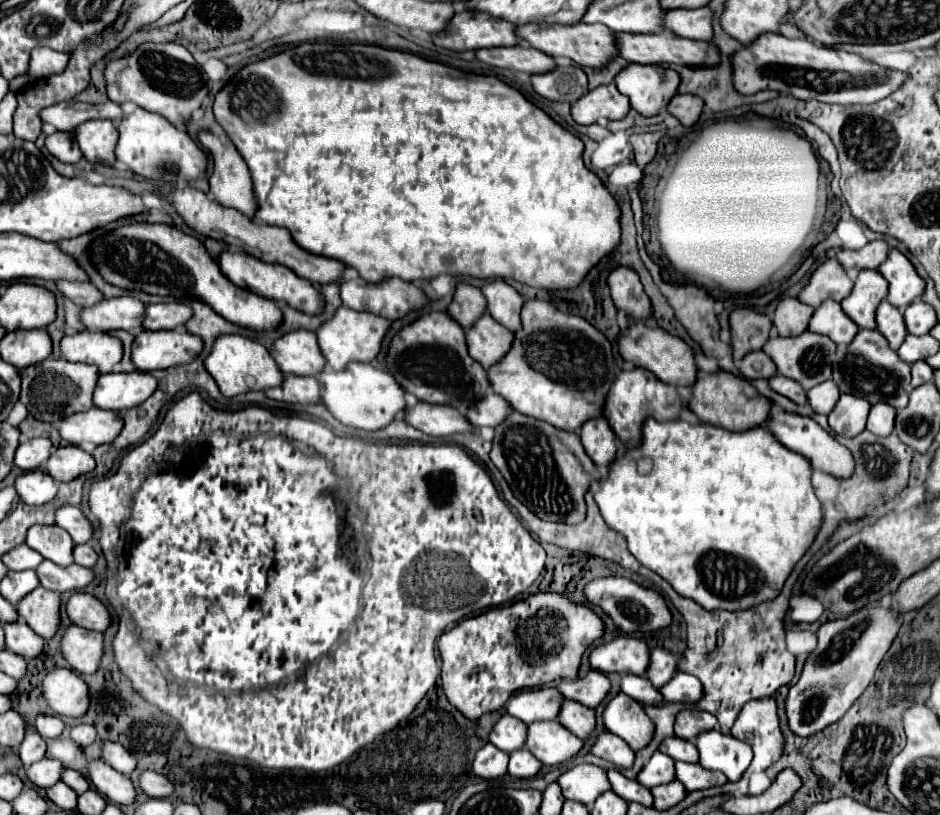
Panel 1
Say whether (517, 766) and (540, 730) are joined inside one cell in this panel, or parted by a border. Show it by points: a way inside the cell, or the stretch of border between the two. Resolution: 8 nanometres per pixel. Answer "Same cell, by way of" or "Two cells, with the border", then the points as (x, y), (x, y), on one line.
Two cells, with the border (523, 747), (533, 753), (541, 761), (544, 768)

